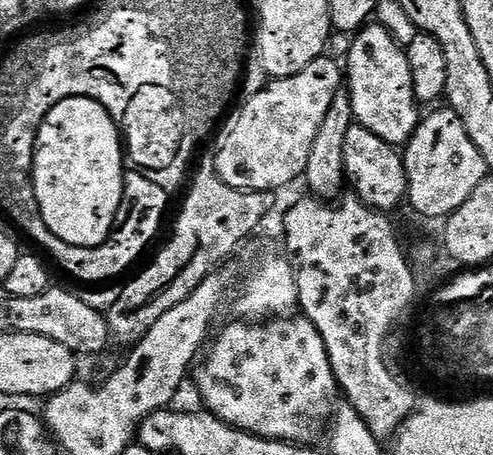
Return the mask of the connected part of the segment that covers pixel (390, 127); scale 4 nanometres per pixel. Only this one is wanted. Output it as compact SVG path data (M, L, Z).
M378 22L366 24L352 37L352 40L353 45L349 48L349 68L347 64L347 87L353 107L354 121L378 135L385 143L394 146L408 144L419 123L419 115L417 116L419 105L411 82L411 66L405 57L405 48L398 44L396 38Z

